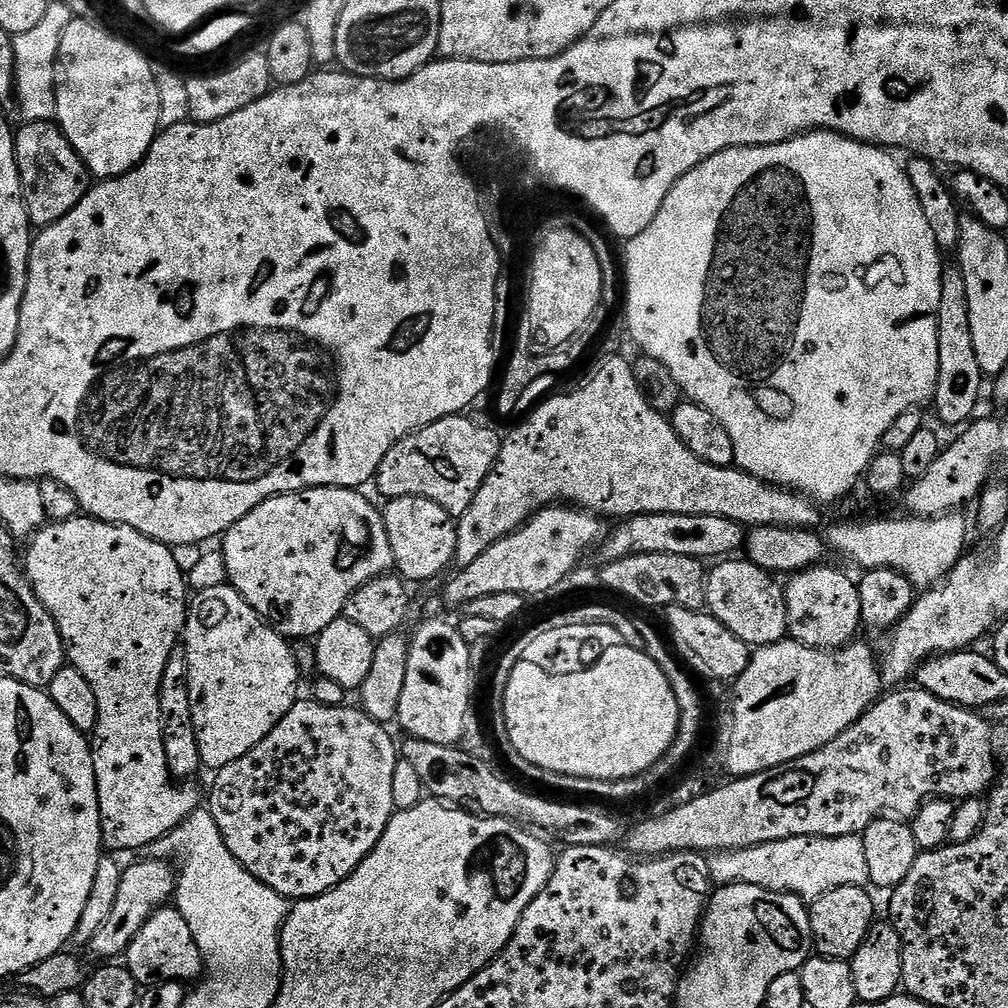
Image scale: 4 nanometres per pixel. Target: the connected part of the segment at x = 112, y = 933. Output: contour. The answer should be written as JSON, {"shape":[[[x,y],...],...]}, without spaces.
{"shape":[[[143,859],[124,868],[122,882],[118,885],[118,899],[114,901],[110,919],[102,922],[102,930],[98,930],[98,934],[94,934],[92,941],[86,945],[87,951],[92,951],[100,962],[112,962],[123,957],[138,930],[142,930],[145,922],[173,899],[177,869],[171,868],[168,860]]]}

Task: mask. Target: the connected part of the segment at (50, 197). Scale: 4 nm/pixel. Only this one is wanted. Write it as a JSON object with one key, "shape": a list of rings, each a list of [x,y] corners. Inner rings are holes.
{"shape":[[[34,121],[21,123],[15,129],[16,161],[20,186],[24,189],[24,205],[28,211],[28,223],[37,229],[58,222],[88,193],[90,173],[82,158],[70,146],[70,142],[55,123]]]}

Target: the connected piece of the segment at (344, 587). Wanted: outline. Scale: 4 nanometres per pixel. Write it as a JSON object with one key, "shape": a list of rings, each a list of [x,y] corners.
{"shape":[[[305,488],[302,492],[288,492],[285,496],[272,496],[264,500],[246,518],[242,518],[237,524],[225,532],[222,537],[222,551],[226,558],[226,570],[228,571],[228,584],[235,592],[242,594],[244,599],[258,615],[271,626],[277,634],[292,642],[304,642],[309,638],[319,636],[330,622],[341,619],[344,615],[346,602],[366,582],[370,582],[375,576],[383,576],[391,573],[394,568],[394,554],[390,550],[390,538],[386,534],[384,517],[379,507],[375,508],[370,501],[364,497],[363,491],[355,488]]]}

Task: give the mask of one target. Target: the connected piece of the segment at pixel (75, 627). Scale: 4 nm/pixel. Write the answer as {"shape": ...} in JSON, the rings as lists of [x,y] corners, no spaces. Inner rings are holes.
{"shape":[[[79,514],[66,521],[48,522],[44,527],[32,537],[30,543],[27,545],[28,557],[23,557],[22,567],[28,577],[30,583],[32,583],[32,589],[37,598],[42,602],[42,606],[46,606],[46,610],[54,618],[54,622],[58,626],[58,634],[62,638],[64,643],[64,655],[67,663],[78,670],[78,674],[82,674],[82,678],[86,678],[86,682],[90,682],[90,687],[94,689],[94,698],[98,698],[98,722],[96,723],[96,731],[91,733],[90,743],[92,746],[92,761],[94,762],[94,774],[96,775],[96,785],[98,786],[98,802],[100,803],[100,831],[102,833],[102,844],[109,853],[121,854],[120,852],[132,852],[135,848],[140,850],[147,849],[149,844],[154,843],[155,840],[161,840],[163,836],[168,835],[169,832],[173,832],[178,825],[189,816],[191,812],[195,812],[197,808],[202,804],[202,792],[195,788],[195,783],[184,782],[177,786],[170,779],[168,774],[168,759],[166,758],[166,750],[164,749],[164,731],[162,730],[162,722],[160,721],[160,707],[158,706],[158,698],[160,697],[160,687],[162,686],[162,670],[166,670],[166,662],[170,662],[170,654],[181,643],[184,635],[184,623],[188,620],[188,606],[190,603],[190,589],[188,587],[188,581],[186,574],[178,566],[178,562],[174,562],[174,554],[172,548],[167,544],[158,542],[157,540],[151,540],[146,538],[146,534],[138,534],[138,530],[134,530],[130,526],[125,524],[107,524],[105,520],[96,520],[92,516],[87,514]]]}

